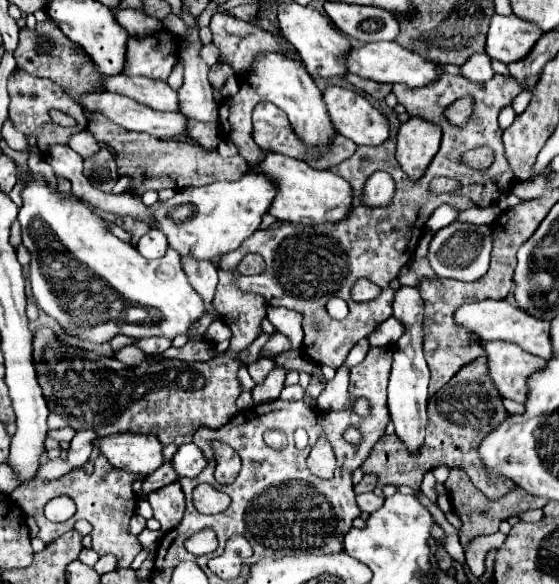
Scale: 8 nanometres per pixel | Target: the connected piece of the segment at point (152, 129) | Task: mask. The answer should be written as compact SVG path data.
M96 93L96 95L84 95L82 97L82 105L88 111L100 111L104 113L110 121L118 123L120 127L128 129L128 131L144 131L152 137L158 139L178 139L178 137L188 137L188 119L182 113L160 113L152 107L146 107L130 97L118 95L118 93Z

